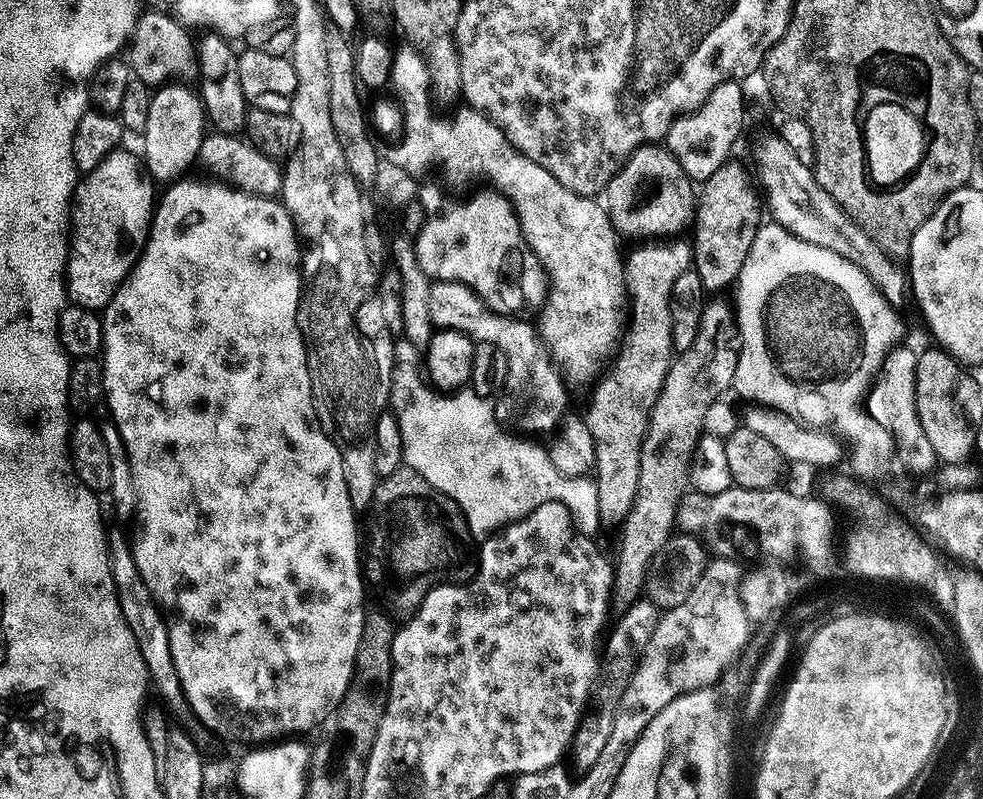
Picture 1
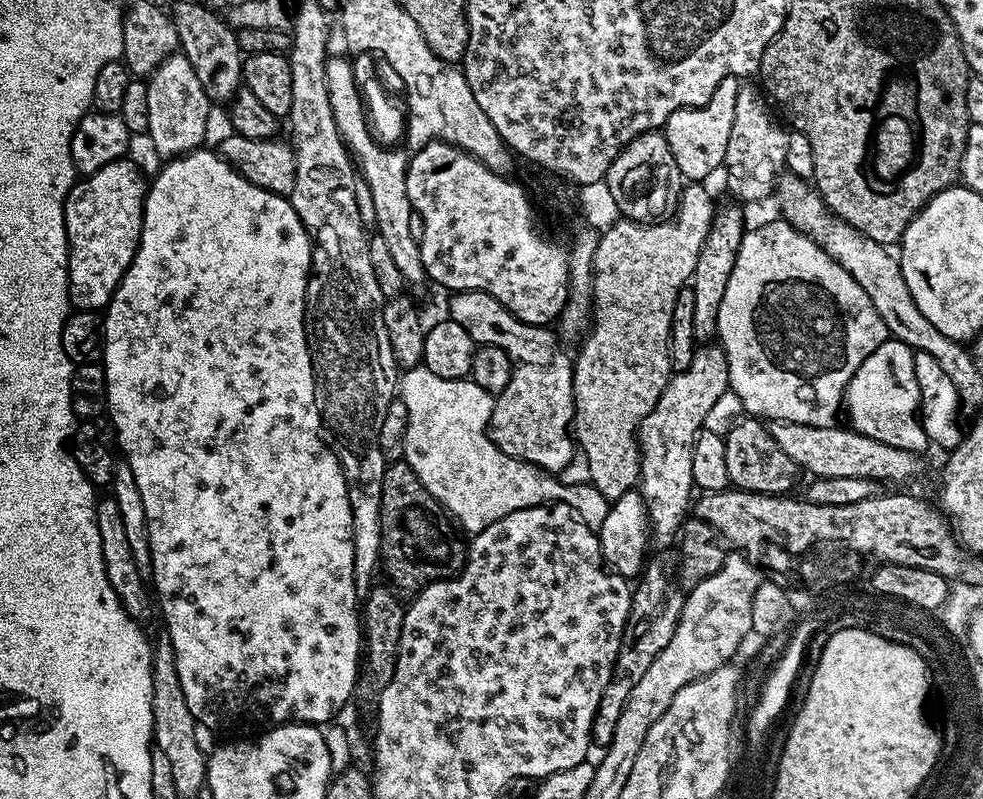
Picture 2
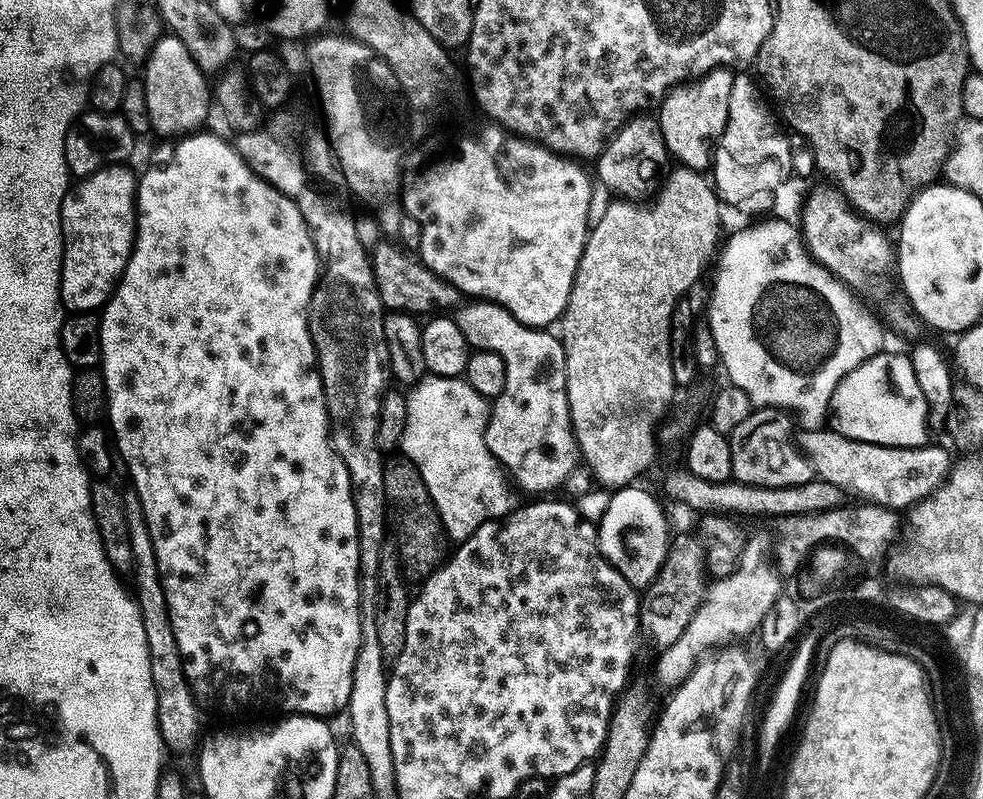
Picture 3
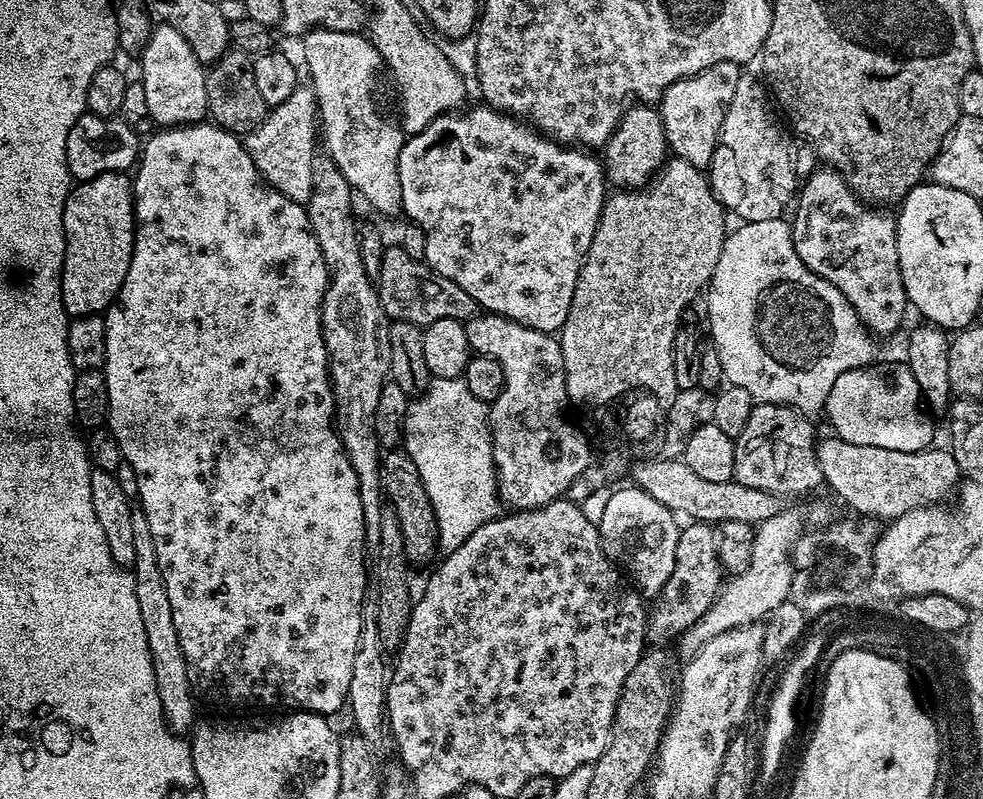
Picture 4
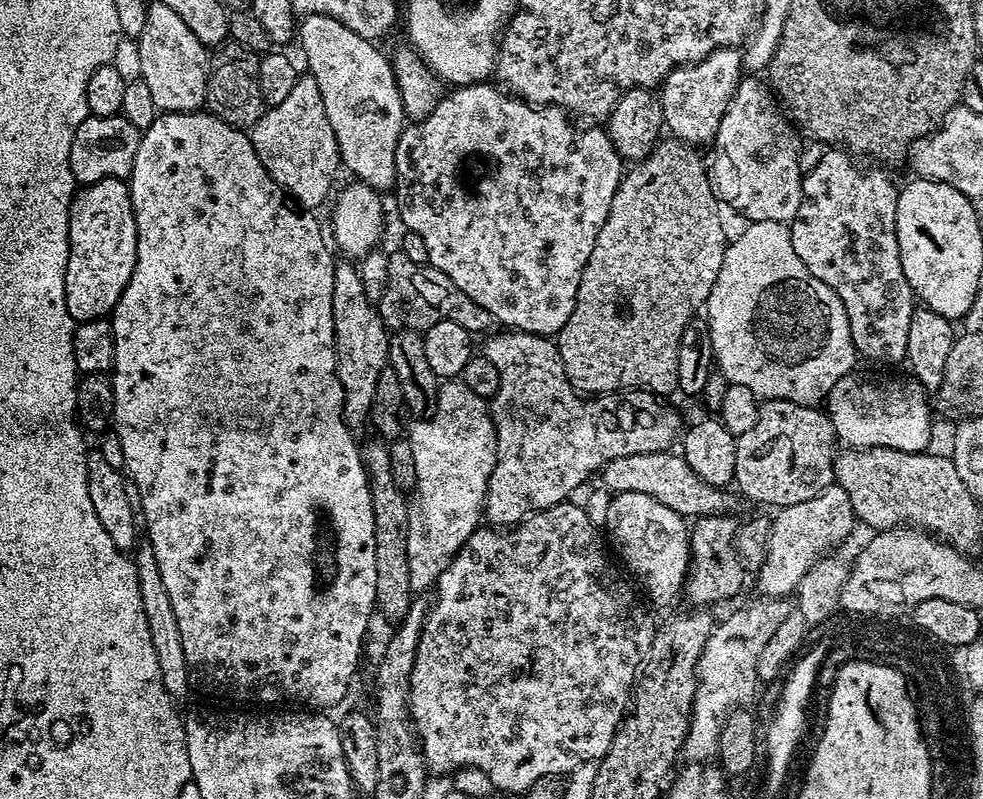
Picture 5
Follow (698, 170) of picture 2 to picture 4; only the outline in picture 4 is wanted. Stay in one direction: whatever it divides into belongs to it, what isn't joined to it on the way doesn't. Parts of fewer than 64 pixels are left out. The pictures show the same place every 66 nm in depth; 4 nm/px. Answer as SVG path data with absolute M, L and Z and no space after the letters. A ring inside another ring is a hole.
M713 66L697 76L690 76L688 96L680 96L684 92L684 84L674 82L669 90L664 91L663 100L659 101L660 117L666 130L668 146L673 157L690 162L701 170L707 169L716 152L718 141L721 139L723 120L720 118L720 108L724 107L724 100L728 99L728 92L737 89L737 83L742 72L720 72L720 68Z

